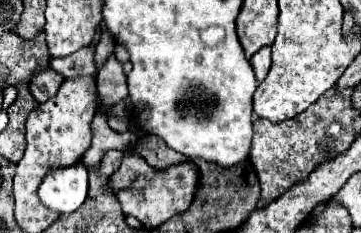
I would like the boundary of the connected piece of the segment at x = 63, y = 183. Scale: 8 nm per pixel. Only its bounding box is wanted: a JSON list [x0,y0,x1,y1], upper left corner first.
[38,163,88,213]

